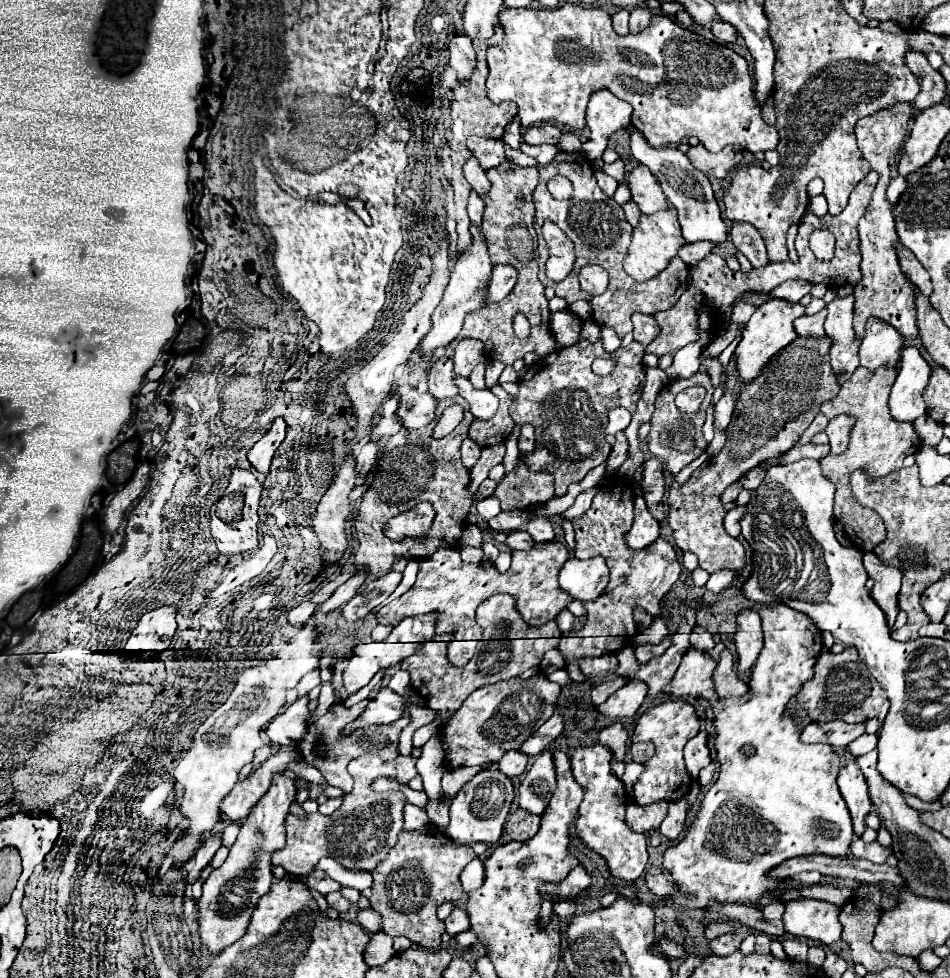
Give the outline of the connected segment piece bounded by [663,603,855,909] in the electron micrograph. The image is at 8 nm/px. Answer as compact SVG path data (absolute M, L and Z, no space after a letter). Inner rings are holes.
M777 603L773 607L763 607L759 609L759 615L763 619L763 649L757 657L757 661L753 663L753 669L749 673L749 693L745 697L719 697L717 691L715 691L715 685L713 685L713 657L707 653L707 651L699 651L695 647L689 647L683 655L683 661L673 677L673 683L669 683L663 691L673 695L673 697L703 697L711 703L711 719L713 719L713 725L715 725L715 749L717 749L717 759L719 759L719 777L717 781L709 787L705 799L703 799L703 805L699 809L699 815L693 823L693 827L687 831L685 839L675 845L675 847L669 847L665 851L665 861L663 861L663 867L671 873L673 877L673 883L677 885L677 893L673 895L673 901L683 905L683 907L689 907L689 909L703 909L703 907L709 907L713 903L745 903L745 905L755 905L755 903L761 903L763 897L767 897L765 893L771 893L775 889L779 889L779 881L773 881L767 877L767 871L773 869L775 865L779 865L781 861L785 859L793 859L793 857L799 857L799 855L813 855L813 853L821 853L821 855L849 855L849 843L853 841L853 827L851 827L851 817L849 817L849 809L839 793L839 787L837 787L837 773L839 773L839 767L841 767L841 759L839 755L829 747L829 745L805 745L801 743L800 734L801 728L798 727L792 716L791 717L791 737L788 737L788 712L786 711L786 705L789 703L789 699L793 695L797 695L797 691L801 689L801 685L813 677L813 665L821 653L821 631L817 629L817 625L805 617L805 613L799 613L783 603Z

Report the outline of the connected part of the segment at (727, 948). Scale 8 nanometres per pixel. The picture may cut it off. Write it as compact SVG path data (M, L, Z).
M733 933L733 935L721 935L721 937L717 937L717 939L713 939L711 943L709 943L709 947L711 947L711 951L717 955L717 957L725 957L725 955L729 955L729 953L735 953L737 949L739 949L739 945L741 945L741 935L737 935L737 933Z

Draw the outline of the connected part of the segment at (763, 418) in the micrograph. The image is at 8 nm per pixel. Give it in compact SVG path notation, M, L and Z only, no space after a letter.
M797 337L791 345L779 351L763 369L761 377L743 387L727 429L727 443L721 453L709 457L709 461L695 470L687 483L673 483L669 487L667 523L673 531L673 545L695 553L699 567L707 573L721 569L737 571L745 565L743 545L739 539L729 537L723 527L725 513L719 501L723 489L739 481L761 461L789 451L801 433L811 425L821 403L837 397L841 385L837 383L837 377L829 365L829 347L829 337Z

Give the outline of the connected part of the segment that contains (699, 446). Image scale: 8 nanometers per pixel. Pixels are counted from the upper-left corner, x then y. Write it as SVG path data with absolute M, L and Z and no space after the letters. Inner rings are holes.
M697 371L697 373L695 373L693 377L689 377L689 379L669 381L669 383L659 391L659 395L657 395L657 399L655 399L655 411L653 411L653 417L651 417L651 421L649 421L649 423L651 423L651 431L649 431L649 435L647 435L647 449L649 449L657 459L661 459L661 461L665 463L665 467L667 467L667 471L669 471L671 475L677 475L687 463L691 463L693 459L697 459L697 457L705 451L705 447L707 447L707 441L703 439L701 427L703 427L703 421L705 421L705 409L707 409L707 405L709 405L709 401L711 401L711 395L713 395L713 383L711 383L709 375L703 373L703 371ZM693 385L703 385L703 387L707 389L707 393L705 393L705 399L703 399L701 409L699 409L695 415L685 417L685 415L677 409L677 405L675 405L675 395L677 395L681 389L693 387Z

